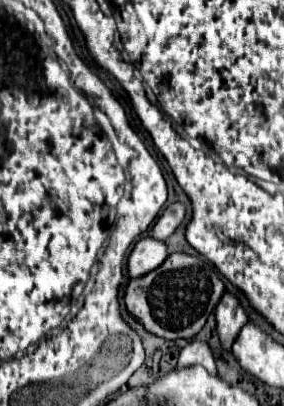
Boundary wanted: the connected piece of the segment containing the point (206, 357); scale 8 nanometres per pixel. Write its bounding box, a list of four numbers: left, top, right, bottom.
[179,340,217,374]

